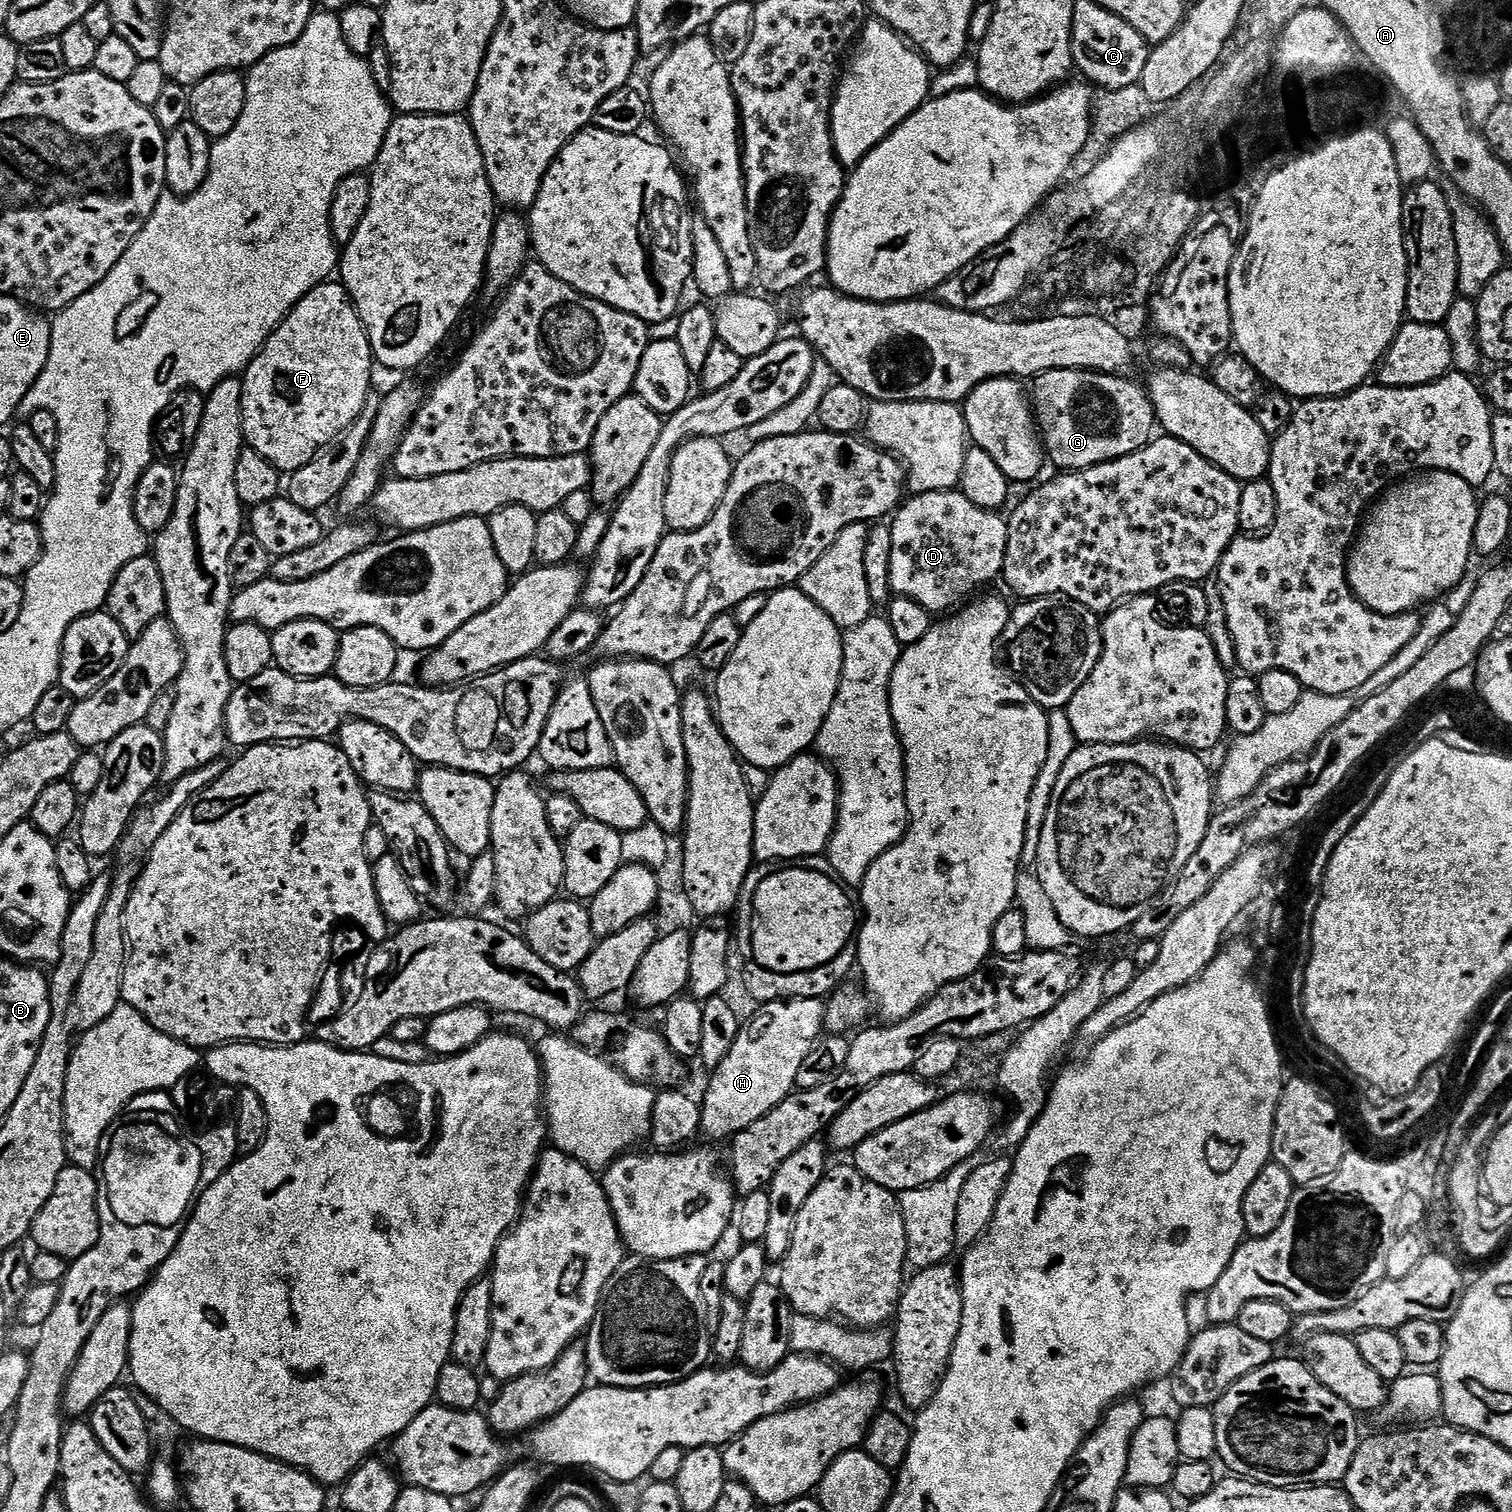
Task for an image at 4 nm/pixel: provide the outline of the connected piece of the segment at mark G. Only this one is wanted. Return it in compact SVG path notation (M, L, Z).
M1050 370L1044 372L1041 376L1035 377L1030 384L1030 403L1032 411L1036 418L1036 426L1042 441L1042 447L1046 453L1047 459L1052 460L1057 464L1057 469L1060 470L1079 470L1082 468L1089 468L1095 464L1105 464L1111 460L1122 458L1126 454L1134 454L1140 448L1148 445L1149 440L1153 439L1154 432L1152 428L1157 427L1156 414L1152 410L1152 401L1148 399L1147 391L1143 387L1140 388L1132 380L1127 380L1129 377L1124 374L1109 374L1106 372L1087 372L1086 370Z

